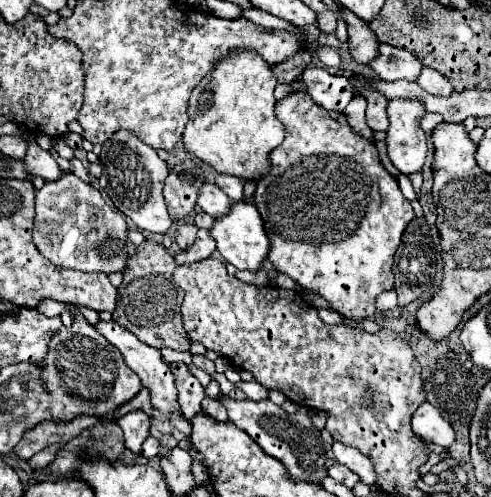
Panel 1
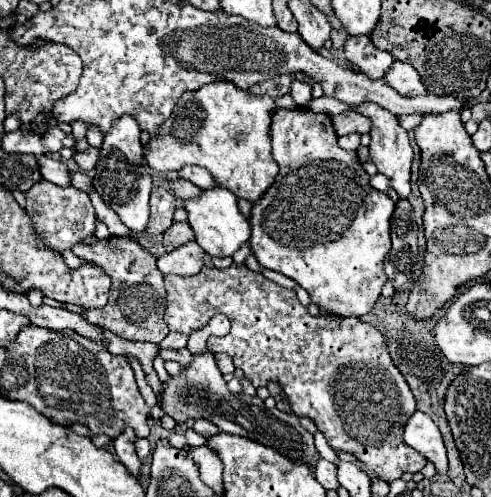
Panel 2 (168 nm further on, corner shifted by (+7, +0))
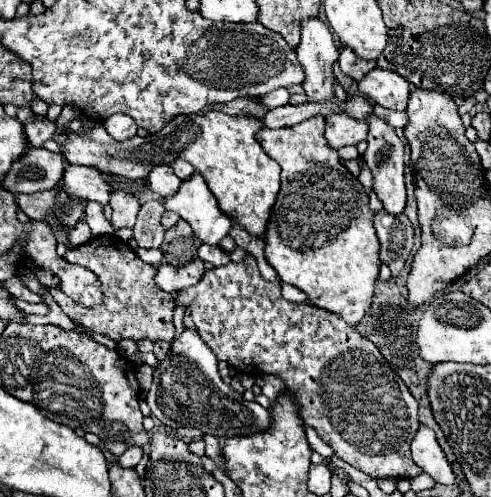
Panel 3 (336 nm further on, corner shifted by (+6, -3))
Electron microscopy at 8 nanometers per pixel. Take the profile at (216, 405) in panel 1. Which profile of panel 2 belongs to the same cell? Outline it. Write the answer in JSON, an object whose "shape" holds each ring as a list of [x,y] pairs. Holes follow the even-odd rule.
{"shape":[[[194,420],[194,432],[198,432],[204,438],[210,438],[210,436],[218,434],[220,430],[210,420]]]}

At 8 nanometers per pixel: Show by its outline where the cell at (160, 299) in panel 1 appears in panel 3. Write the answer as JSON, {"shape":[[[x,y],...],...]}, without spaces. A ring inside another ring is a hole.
{"shape":[[[115,235],[93,237],[91,241],[87,241],[79,247],[67,249],[65,261],[83,265],[83,267],[91,269],[93,273],[97,273],[97,277],[101,281],[101,287],[103,287],[101,307],[91,307],[91,309],[73,303],[73,299],[69,299],[59,287],[49,289],[49,293],[53,295],[57,305],[73,321],[77,321],[83,327],[87,327],[95,333],[101,333],[101,335],[105,335],[113,341],[121,341],[121,339],[143,341],[143,339],[149,339],[149,341],[157,343],[157,341],[171,341],[173,339],[173,335],[175,335],[175,327],[173,327],[175,299],[173,299],[171,293],[165,293],[155,285],[157,267],[141,261],[137,257],[137,253],[125,241],[121,241]]]}

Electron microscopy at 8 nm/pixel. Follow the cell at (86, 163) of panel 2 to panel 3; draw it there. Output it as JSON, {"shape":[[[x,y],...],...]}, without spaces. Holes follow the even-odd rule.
{"shape":[[[205,111],[205,113],[191,113],[191,115],[177,115],[173,117],[169,123],[165,123],[165,127],[157,133],[157,135],[147,135],[143,137],[133,137],[129,141],[117,143],[103,127],[101,121],[97,121],[97,125],[93,127],[93,131],[79,131],[79,133],[71,133],[69,137],[55,139],[57,143],[63,145],[63,155],[71,165],[85,165],[85,167],[95,167],[103,173],[119,173],[131,179],[143,179],[149,175],[149,171],[157,165],[169,165],[173,163],[177,157],[189,161],[195,171],[199,171],[209,189],[213,191],[213,195],[219,201],[219,207],[237,223],[241,223],[249,233],[263,237],[265,233],[265,225],[271,213],[271,207],[275,203],[277,191],[279,191],[279,175],[281,175],[281,167],[263,151],[263,147],[259,145],[259,141],[255,139],[255,133],[261,131],[265,125],[259,117],[253,115],[225,115],[221,111]]]}

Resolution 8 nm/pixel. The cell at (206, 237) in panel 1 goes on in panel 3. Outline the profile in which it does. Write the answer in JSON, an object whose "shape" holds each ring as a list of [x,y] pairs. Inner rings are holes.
{"shape":[[[199,257],[183,267],[173,267],[169,263],[161,263],[155,283],[157,283],[157,287],[161,287],[167,293],[175,293],[179,289],[185,289],[185,287],[197,283],[201,279],[203,271],[205,271],[205,267]]]}

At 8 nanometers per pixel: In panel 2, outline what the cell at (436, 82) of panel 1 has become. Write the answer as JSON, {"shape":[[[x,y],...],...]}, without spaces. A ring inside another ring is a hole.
{"shape":[[[394,60],[392,68],[388,72],[384,72],[382,76],[396,92],[400,92],[400,96],[420,96],[420,94],[426,94],[426,88],[420,80],[420,74],[408,66],[406,62],[398,62]]]}

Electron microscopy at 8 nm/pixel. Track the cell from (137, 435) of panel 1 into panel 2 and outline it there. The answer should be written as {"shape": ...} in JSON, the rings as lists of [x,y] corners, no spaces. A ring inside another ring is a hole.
{"shape":[[[124,428],[124,432],[114,440],[114,450],[116,450],[120,464],[124,464],[128,468],[128,472],[132,472],[132,476],[138,476],[140,458],[136,456],[134,440],[136,440],[136,436],[134,436],[132,428]]]}

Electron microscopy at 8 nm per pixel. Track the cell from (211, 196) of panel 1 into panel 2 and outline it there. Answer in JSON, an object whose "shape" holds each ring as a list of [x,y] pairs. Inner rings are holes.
{"shape":[[[176,178],[170,182],[170,192],[176,196],[176,198],[182,198],[182,200],[188,200],[188,198],[194,198],[200,194],[200,188],[196,188],[192,182],[184,180],[184,178]]]}

